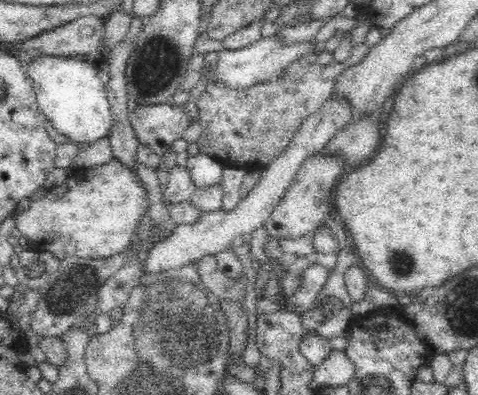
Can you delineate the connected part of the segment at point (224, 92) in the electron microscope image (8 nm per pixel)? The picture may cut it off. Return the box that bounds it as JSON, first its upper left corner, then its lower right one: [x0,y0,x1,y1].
[197,43,369,168]

